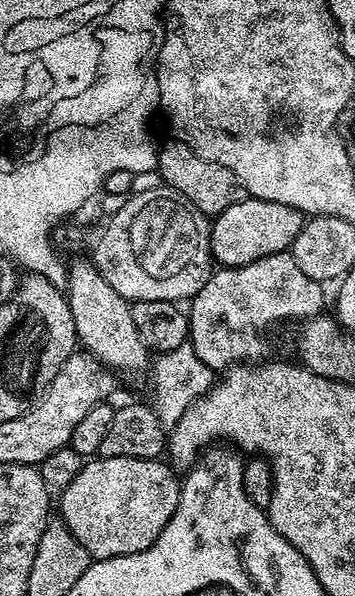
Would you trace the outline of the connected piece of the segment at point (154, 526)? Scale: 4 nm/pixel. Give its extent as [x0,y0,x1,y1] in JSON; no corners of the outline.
[60,456,182,561]

